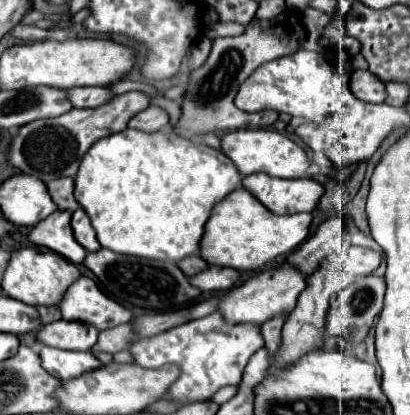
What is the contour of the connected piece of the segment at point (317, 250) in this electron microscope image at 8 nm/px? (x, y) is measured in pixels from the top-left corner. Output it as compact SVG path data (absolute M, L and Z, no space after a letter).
M329 218L309 240L305 240L293 254L289 254L287 260L301 268L305 274L311 274L319 266L319 262L331 254L333 240L335 236L341 236L345 232L345 226L347 224L343 218Z

